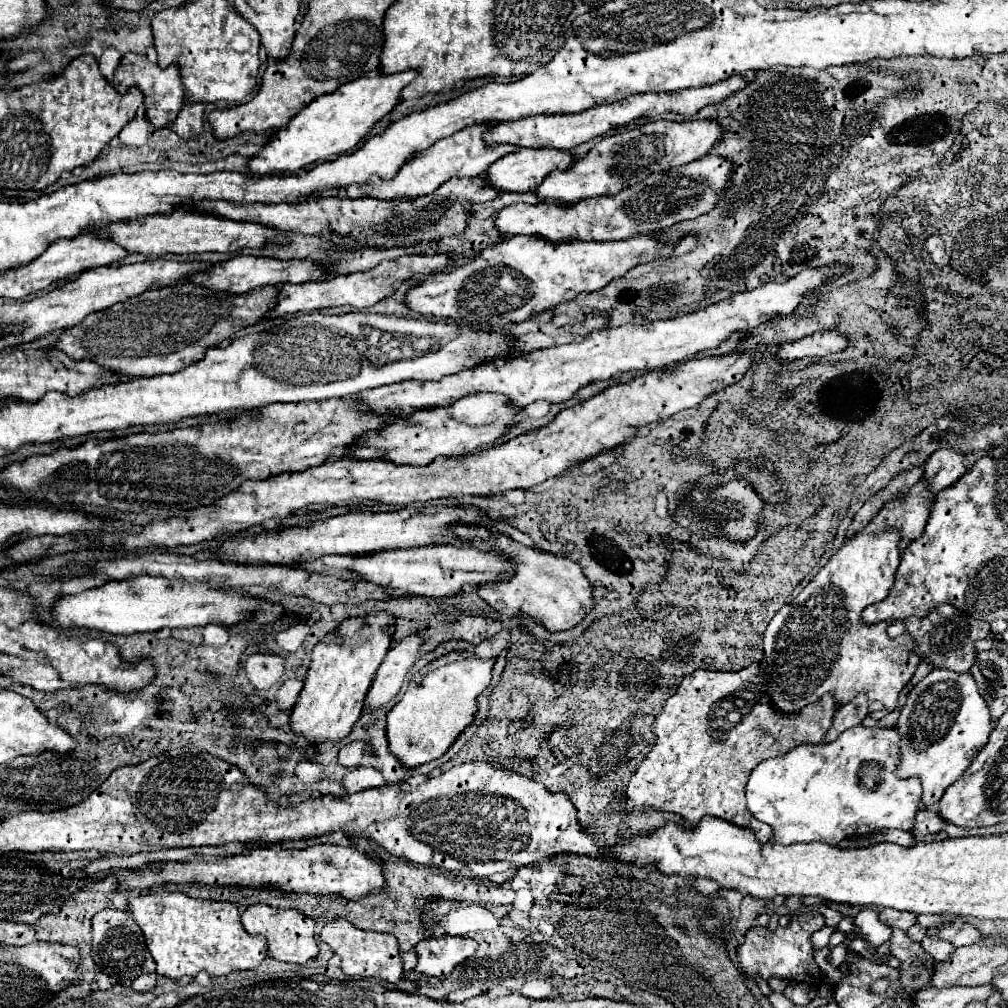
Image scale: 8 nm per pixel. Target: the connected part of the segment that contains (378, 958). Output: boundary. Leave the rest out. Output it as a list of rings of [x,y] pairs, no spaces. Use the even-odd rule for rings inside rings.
[[[335,919],[335,921],[329,921],[321,929],[319,937],[341,957],[341,969],[349,977],[361,977],[361,979],[375,977],[375,979],[385,979],[389,983],[397,983],[403,975],[399,945],[397,945],[397,939],[389,933],[365,931],[365,929],[359,929],[345,919]]]

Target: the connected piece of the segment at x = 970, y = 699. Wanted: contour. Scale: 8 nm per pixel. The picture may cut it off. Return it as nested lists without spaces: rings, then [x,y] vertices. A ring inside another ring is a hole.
[[[933,669],[909,691],[907,703],[897,719],[897,729],[903,737],[901,765],[897,769],[899,777],[919,777],[923,781],[921,805],[931,807],[989,741],[993,727],[991,707],[971,673]]]

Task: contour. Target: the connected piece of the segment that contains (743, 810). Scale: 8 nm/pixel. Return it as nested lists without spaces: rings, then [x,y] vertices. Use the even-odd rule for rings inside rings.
[[[759,661],[729,673],[693,671],[685,675],[653,721],[655,745],[627,785],[627,809],[651,805],[679,813],[691,825],[697,825],[705,815],[713,815],[751,829],[761,843],[771,839],[769,825],[749,825],[757,821],[747,809],[747,777],[767,757],[787,753],[803,741],[821,741],[833,723],[837,701],[833,695],[825,695],[797,713],[783,713],[765,693],[763,667],[765,661]]]

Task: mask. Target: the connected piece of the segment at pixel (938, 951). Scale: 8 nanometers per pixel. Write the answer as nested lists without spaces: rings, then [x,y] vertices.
[[[929,936],[923,938],[921,947],[923,947],[923,949],[925,949],[925,951],[937,962],[945,961],[956,949],[956,947],[951,945],[948,941]]]

